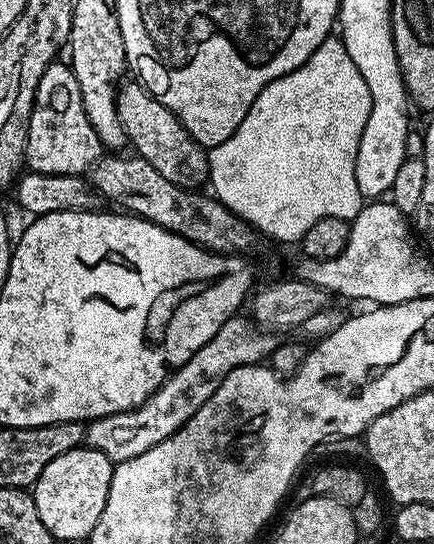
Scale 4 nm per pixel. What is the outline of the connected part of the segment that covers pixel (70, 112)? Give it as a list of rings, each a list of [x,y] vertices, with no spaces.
[[[56,62],[49,65],[45,74],[41,74],[29,118],[26,167],[41,174],[83,176],[95,167],[103,151],[104,146],[97,138],[97,130],[93,130],[85,114],[85,102],[81,102],[81,86],[70,63]]]

